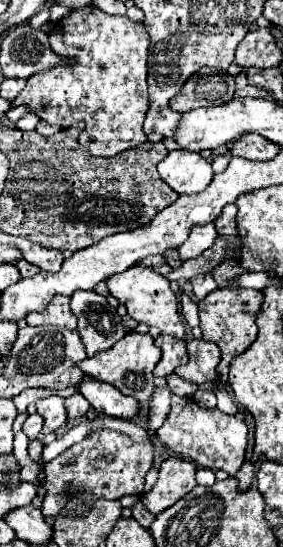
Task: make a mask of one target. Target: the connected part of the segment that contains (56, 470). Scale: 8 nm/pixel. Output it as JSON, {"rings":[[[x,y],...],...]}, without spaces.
{"rings":[[[99,429],[91,433],[83,443],[71,445],[65,449],[59,457],[45,463],[45,487],[47,495],[43,501],[43,515],[55,517],[69,497],[63,495],[63,489],[67,483],[73,485],[71,491],[81,491],[81,499],[85,501],[83,507],[77,509],[77,513],[85,513],[87,507],[95,497],[105,499],[121,499],[123,495],[139,495],[143,491],[145,475],[153,465],[153,443],[133,443],[127,435],[115,433],[111,429]]]}

